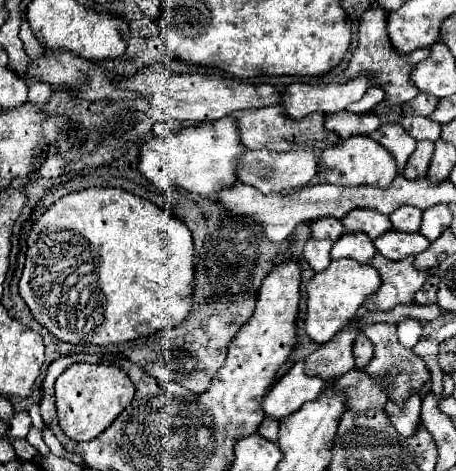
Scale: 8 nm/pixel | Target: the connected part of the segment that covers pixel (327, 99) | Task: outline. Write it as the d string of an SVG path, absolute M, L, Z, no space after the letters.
M357 77L345 85L305 85L295 83L283 93L283 113L291 119L303 119L309 113L337 113L349 103L359 101L369 87L367 77Z

